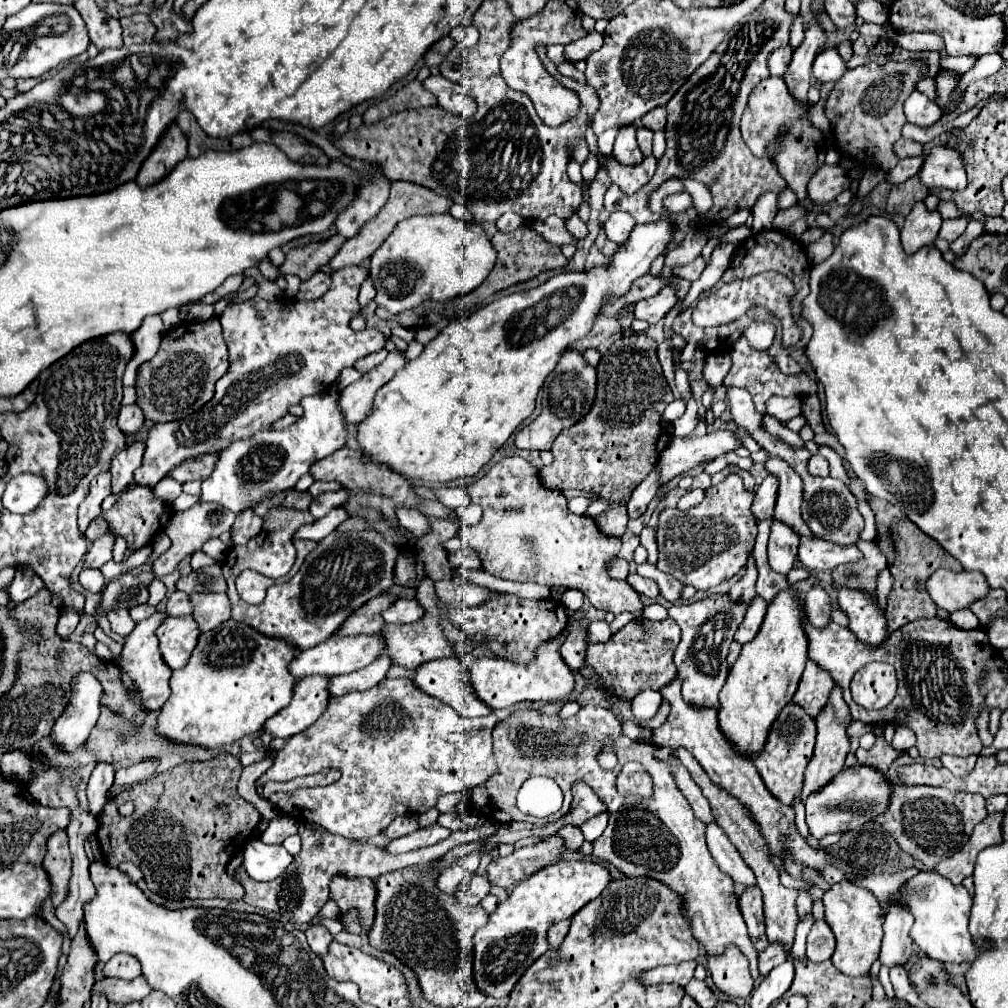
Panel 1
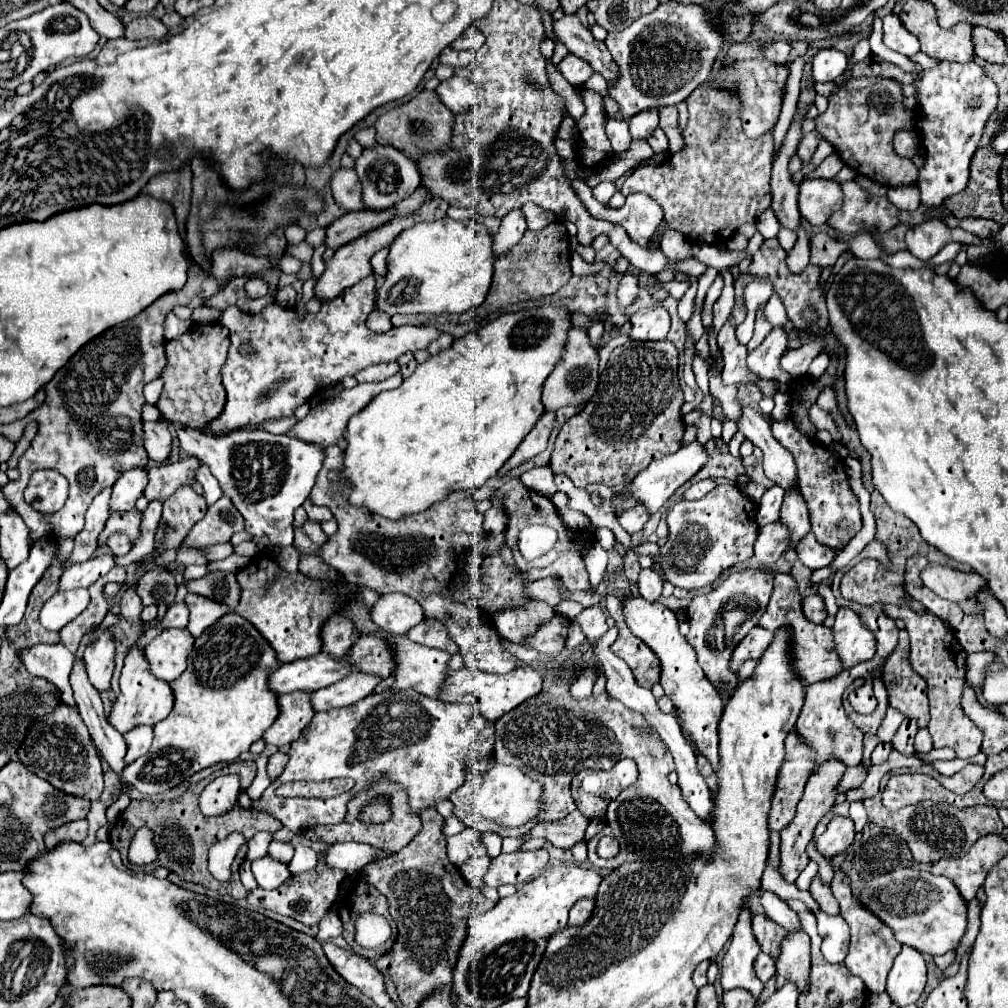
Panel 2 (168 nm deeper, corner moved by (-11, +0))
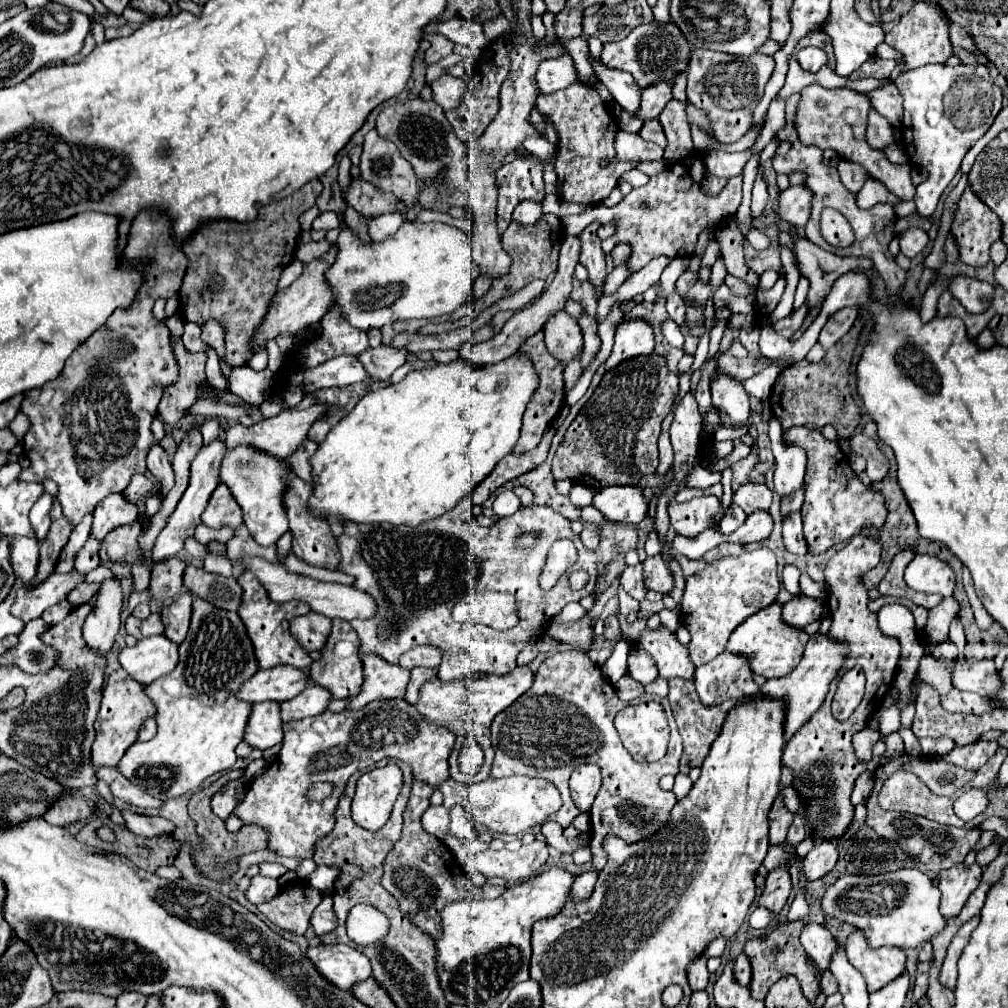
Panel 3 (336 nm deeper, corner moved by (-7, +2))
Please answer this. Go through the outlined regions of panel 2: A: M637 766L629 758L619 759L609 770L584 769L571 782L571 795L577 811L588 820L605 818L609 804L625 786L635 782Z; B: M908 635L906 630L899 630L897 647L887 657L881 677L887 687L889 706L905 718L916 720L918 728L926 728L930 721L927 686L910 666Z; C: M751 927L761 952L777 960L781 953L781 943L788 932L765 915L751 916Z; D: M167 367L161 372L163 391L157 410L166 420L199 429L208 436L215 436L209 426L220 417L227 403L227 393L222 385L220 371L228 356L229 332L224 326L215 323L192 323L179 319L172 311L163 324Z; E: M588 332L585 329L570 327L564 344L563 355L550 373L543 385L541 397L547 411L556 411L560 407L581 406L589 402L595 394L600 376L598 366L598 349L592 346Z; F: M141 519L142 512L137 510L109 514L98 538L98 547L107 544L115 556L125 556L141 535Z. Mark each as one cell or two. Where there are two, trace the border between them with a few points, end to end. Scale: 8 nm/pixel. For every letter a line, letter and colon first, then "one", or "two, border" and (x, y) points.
A: one
B: one
C: one
D: two, border (193, 323), (188, 330), (176, 338), (165, 340)
E: one
F: two, border (133, 542), (123, 532), (116, 531), (107, 539), (107, 543)

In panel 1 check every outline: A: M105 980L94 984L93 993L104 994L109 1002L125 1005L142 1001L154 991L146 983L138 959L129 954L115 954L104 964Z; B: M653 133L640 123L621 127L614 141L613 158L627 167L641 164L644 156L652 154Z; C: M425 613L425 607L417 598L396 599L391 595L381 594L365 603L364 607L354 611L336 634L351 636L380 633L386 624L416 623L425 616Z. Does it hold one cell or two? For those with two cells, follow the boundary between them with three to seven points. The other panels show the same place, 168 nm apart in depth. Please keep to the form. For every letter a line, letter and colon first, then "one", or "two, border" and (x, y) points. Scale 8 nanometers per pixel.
A: two, border (141, 975), (139, 974), (131, 979), (119, 977), (106, 978)
B: two, border (636, 124), (635, 140), (638, 149), (644, 155)
C: two, border (396, 600), (381, 613), (385, 624)

